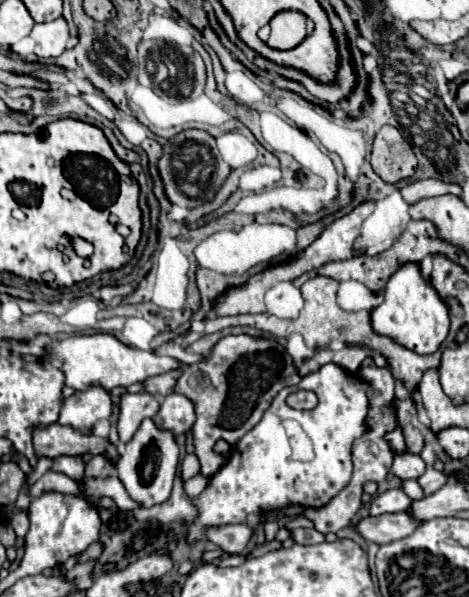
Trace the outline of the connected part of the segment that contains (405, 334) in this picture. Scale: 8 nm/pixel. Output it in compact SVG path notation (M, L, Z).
M404 264L386 284L384 302L372 310L372 328L376 334L394 340L396 344L428 356L434 354L450 332L448 308L436 294L436 290L424 282L416 264Z

